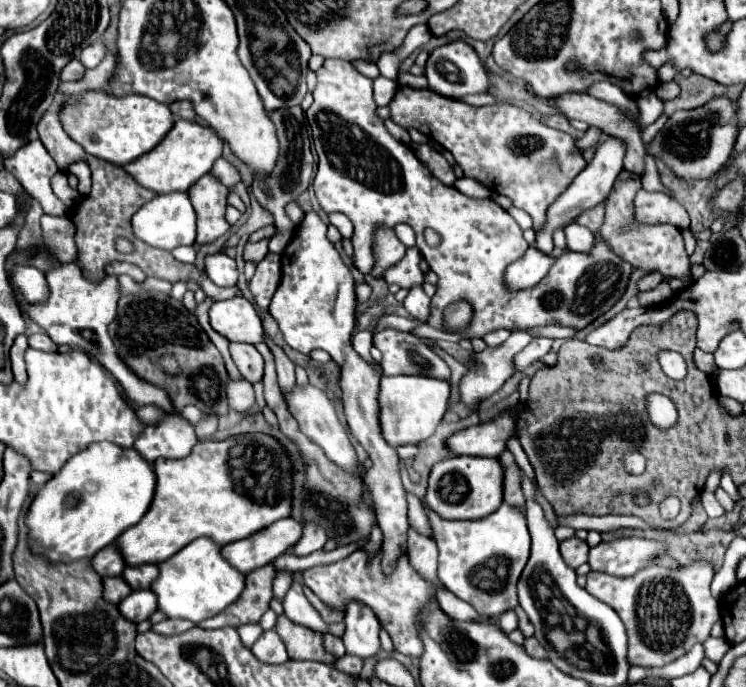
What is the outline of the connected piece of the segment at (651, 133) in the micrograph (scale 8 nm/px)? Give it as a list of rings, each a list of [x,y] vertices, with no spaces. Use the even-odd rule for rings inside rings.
[[[662,114],[657,121],[642,130],[641,136],[645,147],[647,146],[647,143],[650,143],[654,139],[655,135],[661,131],[667,122],[667,119],[668,117],[665,114]]]

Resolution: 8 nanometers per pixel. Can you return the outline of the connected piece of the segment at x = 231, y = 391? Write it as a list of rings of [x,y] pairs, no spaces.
[[[229,381],[227,399],[229,399],[229,407],[233,411],[247,413],[255,405],[253,385],[249,381]]]

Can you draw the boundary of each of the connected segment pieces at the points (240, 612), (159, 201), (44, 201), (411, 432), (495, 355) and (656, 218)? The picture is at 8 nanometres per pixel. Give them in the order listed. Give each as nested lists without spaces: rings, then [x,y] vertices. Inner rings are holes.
[[[273,563],[257,571],[251,571],[245,577],[245,593],[241,593],[241,601],[235,601],[233,605],[229,605],[225,613],[219,613],[217,617],[201,621],[199,627],[221,629],[221,627],[239,627],[245,623],[257,623],[261,615],[269,609],[275,575],[277,571]]]
[[[187,193],[157,195],[133,215],[131,225],[133,225],[133,235],[137,239],[157,249],[173,251],[179,245],[193,245],[195,241],[195,211],[191,207]]]
[[[31,141],[25,149],[17,149],[13,157],[3,157],[5,169],[23,185],[23,189],[37,200],[44,213],[67,215],[67,207],[57,199],[51,188],[51,177],[57,173],[57,165],[45,151],[41,141]]]
[[[381,377],[379,383],[379,417],[381,435],[389,445],[409,445],[419,443],[433,435],[435,427],[445,415],[449,401],[449,383],[429,379],[429,377]]]
[[[515,331],[503,345],[495,349],[487,347],[483,353],[477,353],[475,363],[461,379],[463,401],[471,407],[477,407],[479,401],[491,397],[513,375],[513,355],[519,353],[533,339],[537,339],[537,335]]]
[[[641,189],[635,197],[635,221],[639,225],[671,223],[685,229],[687,211],[665,193],[647,193]]]

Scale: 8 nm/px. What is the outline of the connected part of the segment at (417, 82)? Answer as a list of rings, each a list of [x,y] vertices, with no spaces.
[[[401,73],[401,75],[399,75],[399,81],[401,81],[401,85],[413,87],[413,89],[427,87],[427,79],[425,79],[425,77],[415,77],[415,75],[411,75],[411,73]]]

